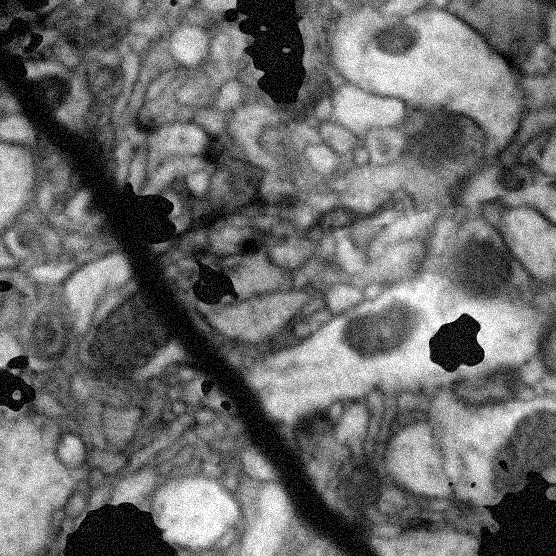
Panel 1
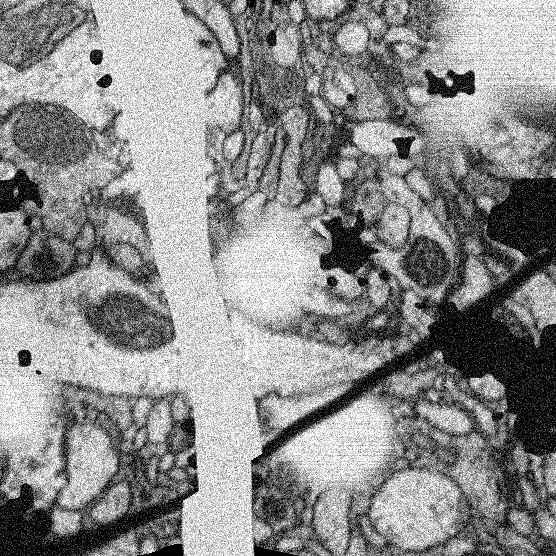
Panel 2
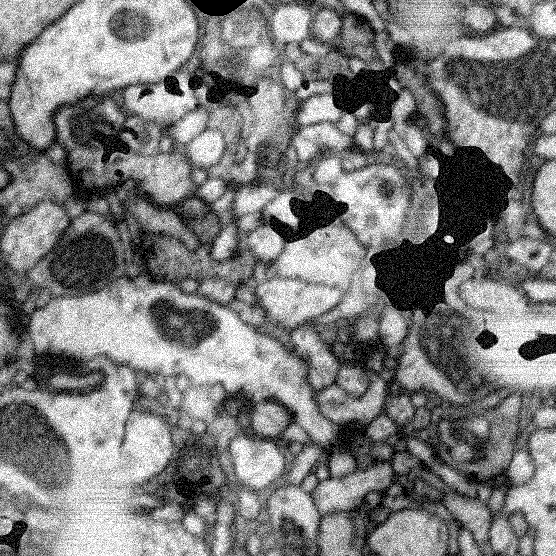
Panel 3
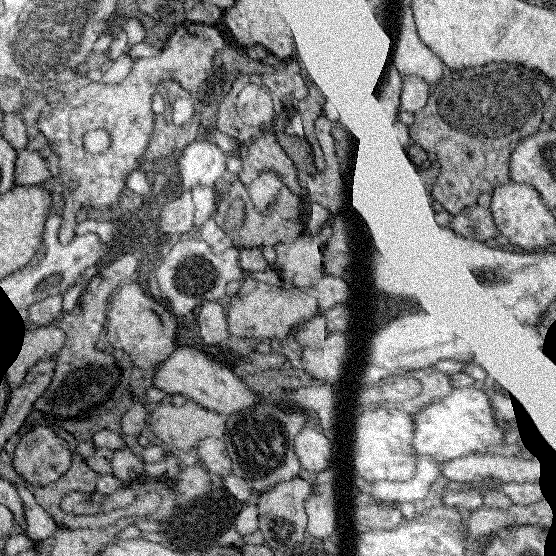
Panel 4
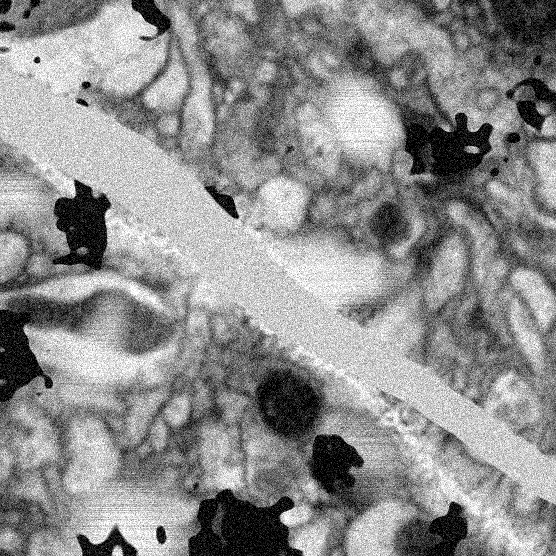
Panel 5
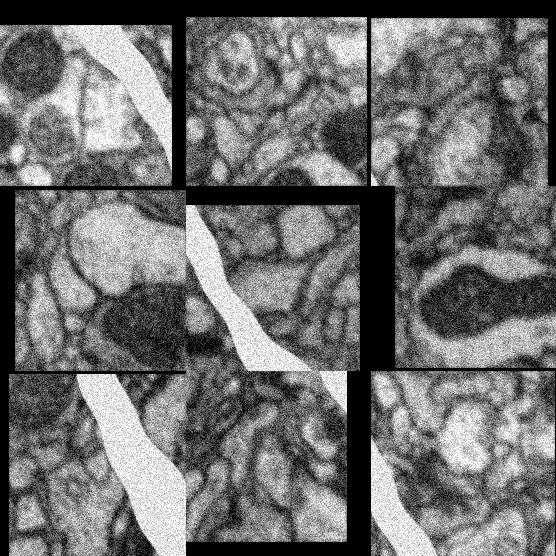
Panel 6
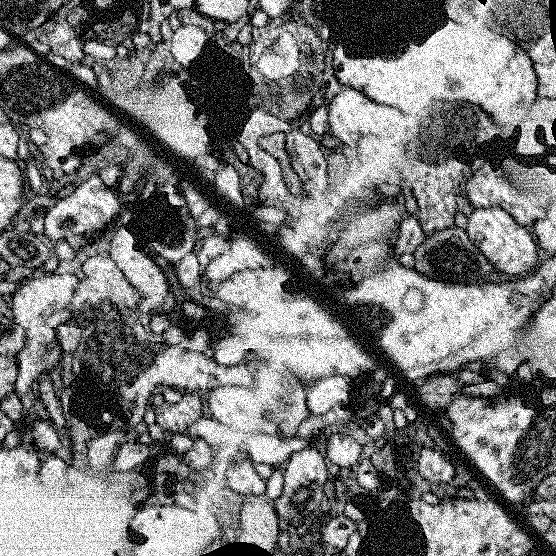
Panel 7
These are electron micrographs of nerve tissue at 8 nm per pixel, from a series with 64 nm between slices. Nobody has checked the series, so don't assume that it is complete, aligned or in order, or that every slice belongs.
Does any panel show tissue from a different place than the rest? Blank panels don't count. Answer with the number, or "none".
none

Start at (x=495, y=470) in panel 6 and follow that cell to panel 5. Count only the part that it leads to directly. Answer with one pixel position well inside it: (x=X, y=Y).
(x=29, y=487)

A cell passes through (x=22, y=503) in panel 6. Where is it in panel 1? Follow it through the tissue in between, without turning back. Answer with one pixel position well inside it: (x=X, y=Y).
(x=18, y=130)

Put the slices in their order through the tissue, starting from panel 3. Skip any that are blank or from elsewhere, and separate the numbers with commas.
3, 1, 7, 2, 4, 5, 6

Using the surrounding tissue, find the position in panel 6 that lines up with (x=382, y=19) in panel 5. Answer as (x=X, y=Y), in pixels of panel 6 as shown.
(x=386, y=28)

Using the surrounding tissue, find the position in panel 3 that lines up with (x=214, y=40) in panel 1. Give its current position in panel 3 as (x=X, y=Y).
(x=302, y=20)

